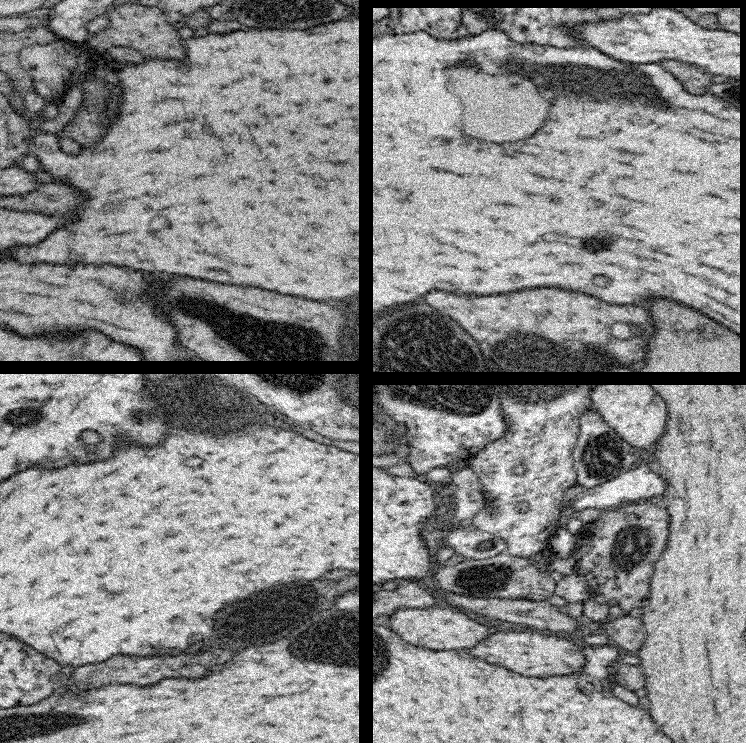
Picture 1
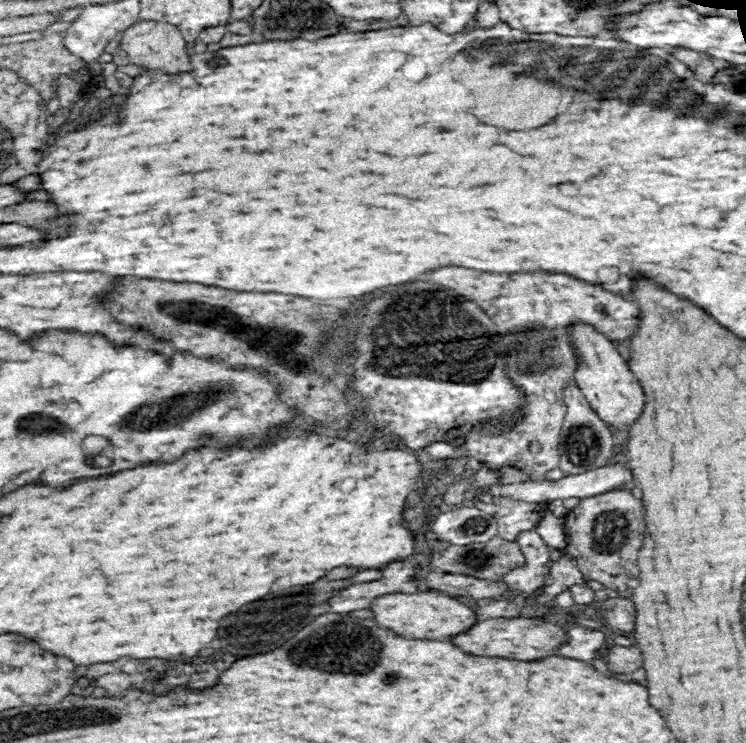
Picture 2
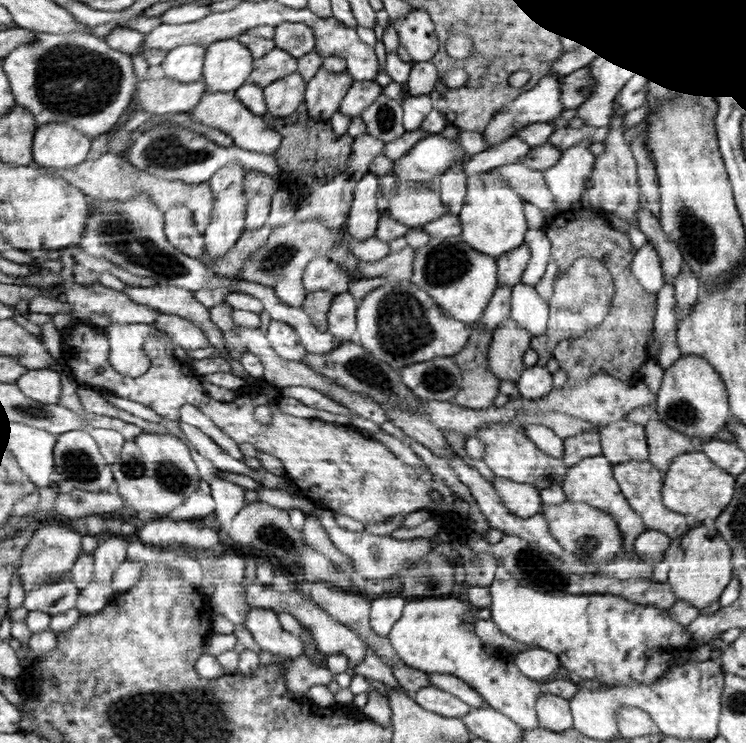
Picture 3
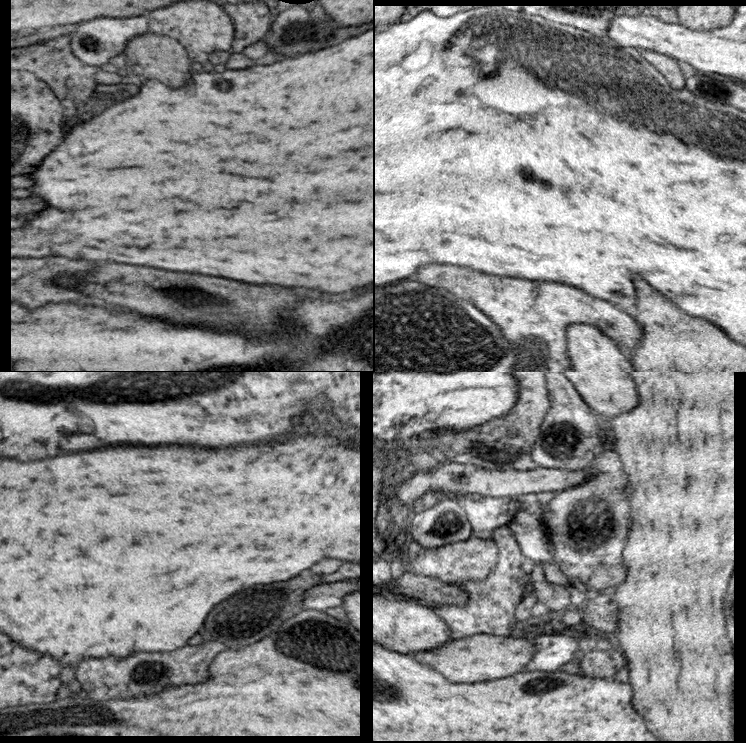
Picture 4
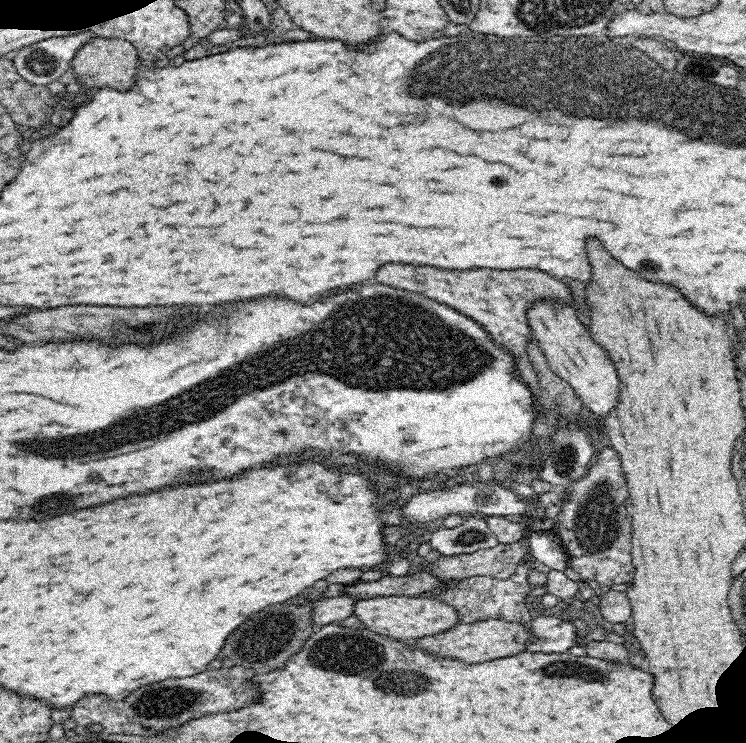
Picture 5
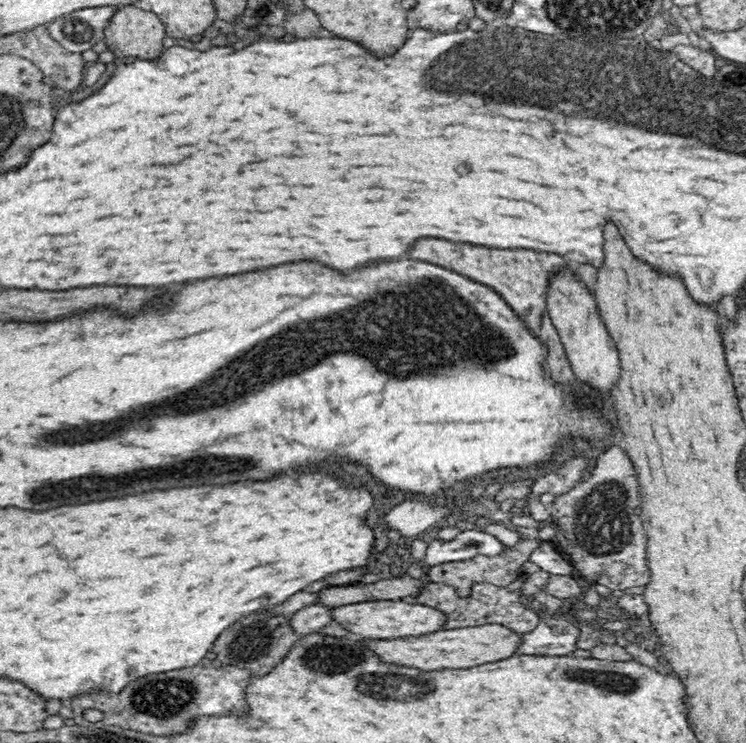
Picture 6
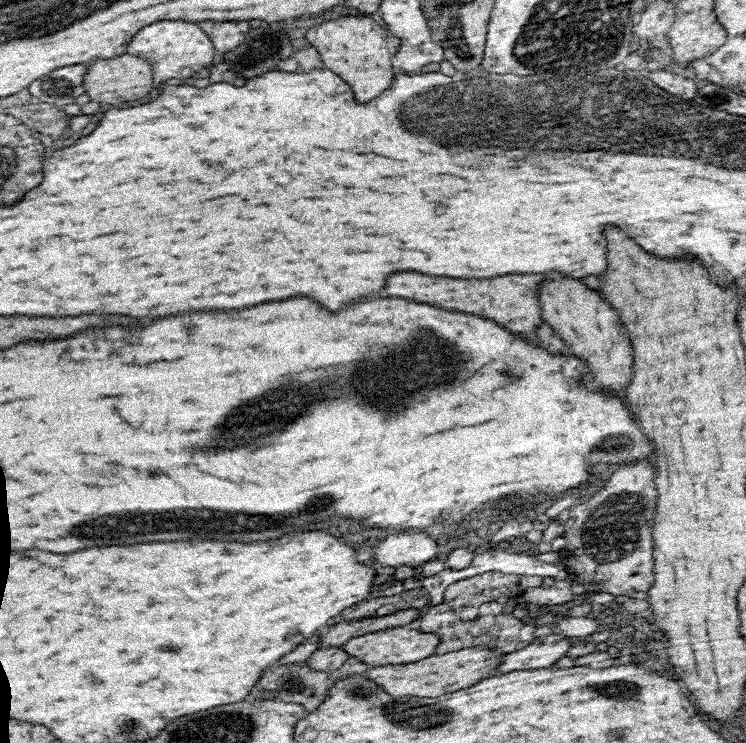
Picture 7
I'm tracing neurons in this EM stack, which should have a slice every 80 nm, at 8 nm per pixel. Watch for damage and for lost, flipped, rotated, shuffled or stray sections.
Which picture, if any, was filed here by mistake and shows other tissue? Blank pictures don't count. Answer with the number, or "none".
3

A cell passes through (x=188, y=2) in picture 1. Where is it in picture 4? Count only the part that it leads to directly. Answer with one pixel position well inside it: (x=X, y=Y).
(x=199, y=26)

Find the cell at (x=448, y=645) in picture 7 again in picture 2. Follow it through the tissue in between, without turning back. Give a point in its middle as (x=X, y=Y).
(x=522, y=584)

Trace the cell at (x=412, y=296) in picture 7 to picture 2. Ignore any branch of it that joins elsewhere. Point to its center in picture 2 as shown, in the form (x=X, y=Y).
(x=533, y=310)

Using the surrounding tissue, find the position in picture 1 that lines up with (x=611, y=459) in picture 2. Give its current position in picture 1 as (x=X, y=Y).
(x=631, y=466)

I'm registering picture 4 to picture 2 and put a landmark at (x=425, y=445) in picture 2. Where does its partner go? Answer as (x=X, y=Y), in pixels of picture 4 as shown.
(x=404, y=433)

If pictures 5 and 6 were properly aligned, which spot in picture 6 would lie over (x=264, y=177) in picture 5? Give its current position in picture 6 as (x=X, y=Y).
(x=292, y=162)

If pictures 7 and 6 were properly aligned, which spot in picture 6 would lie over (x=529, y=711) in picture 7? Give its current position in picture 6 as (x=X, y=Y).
(x=534, y=697)

